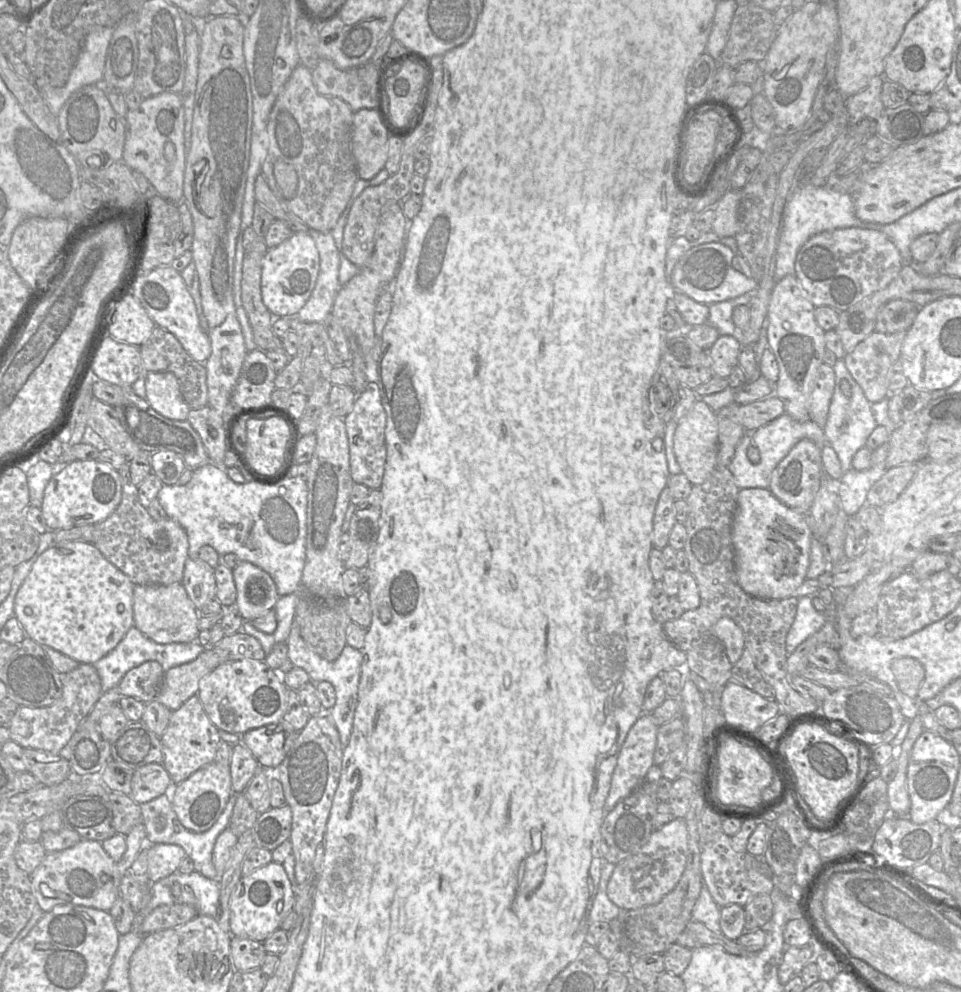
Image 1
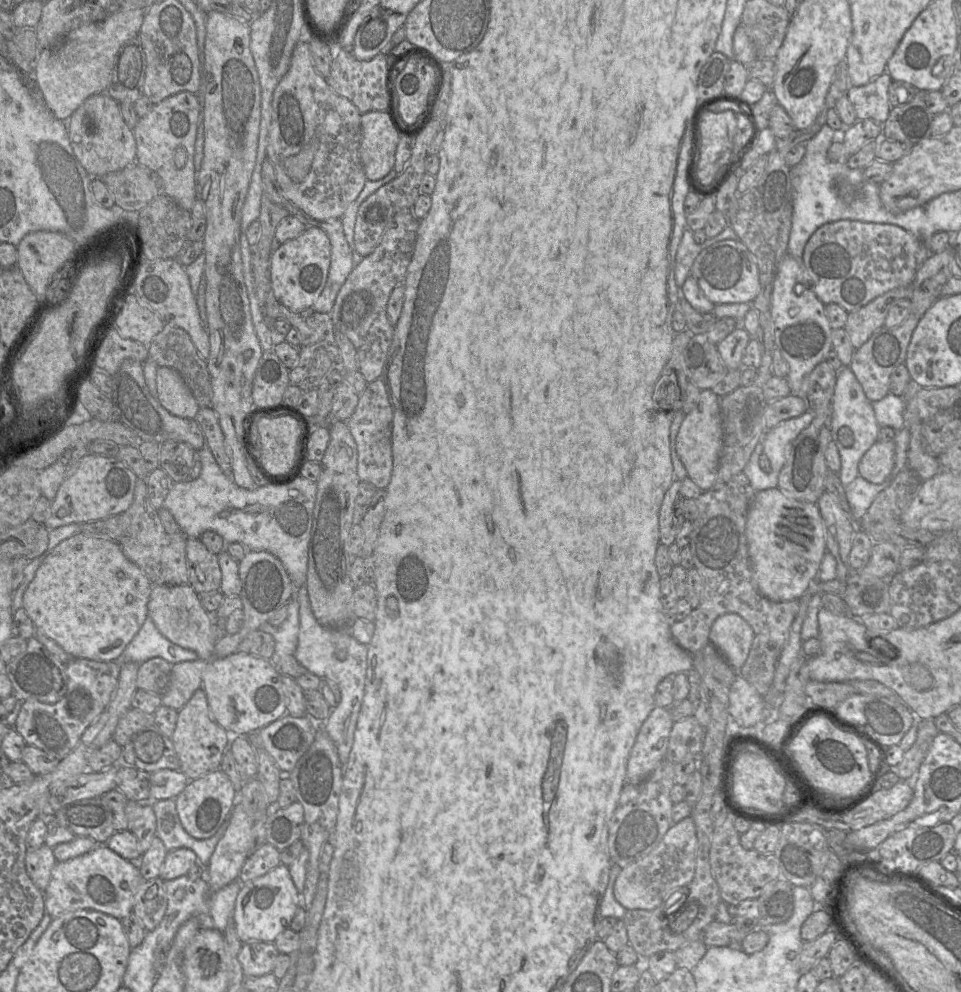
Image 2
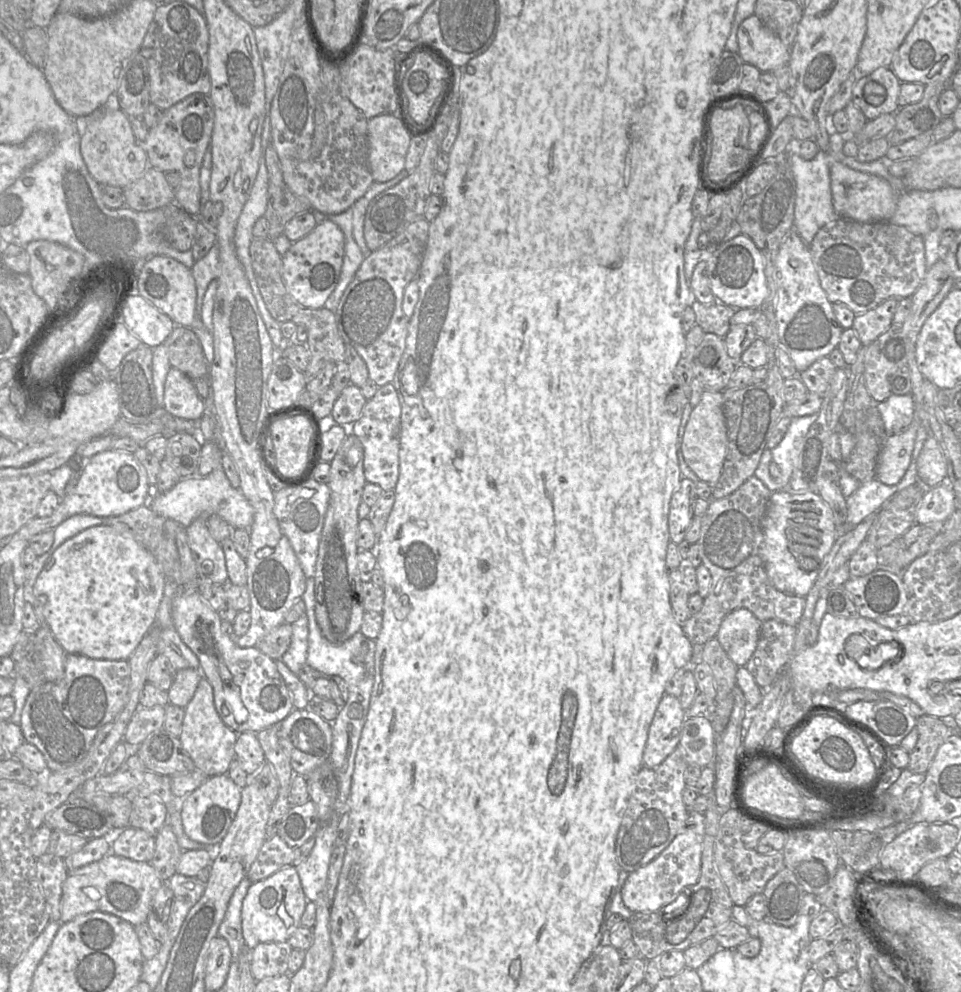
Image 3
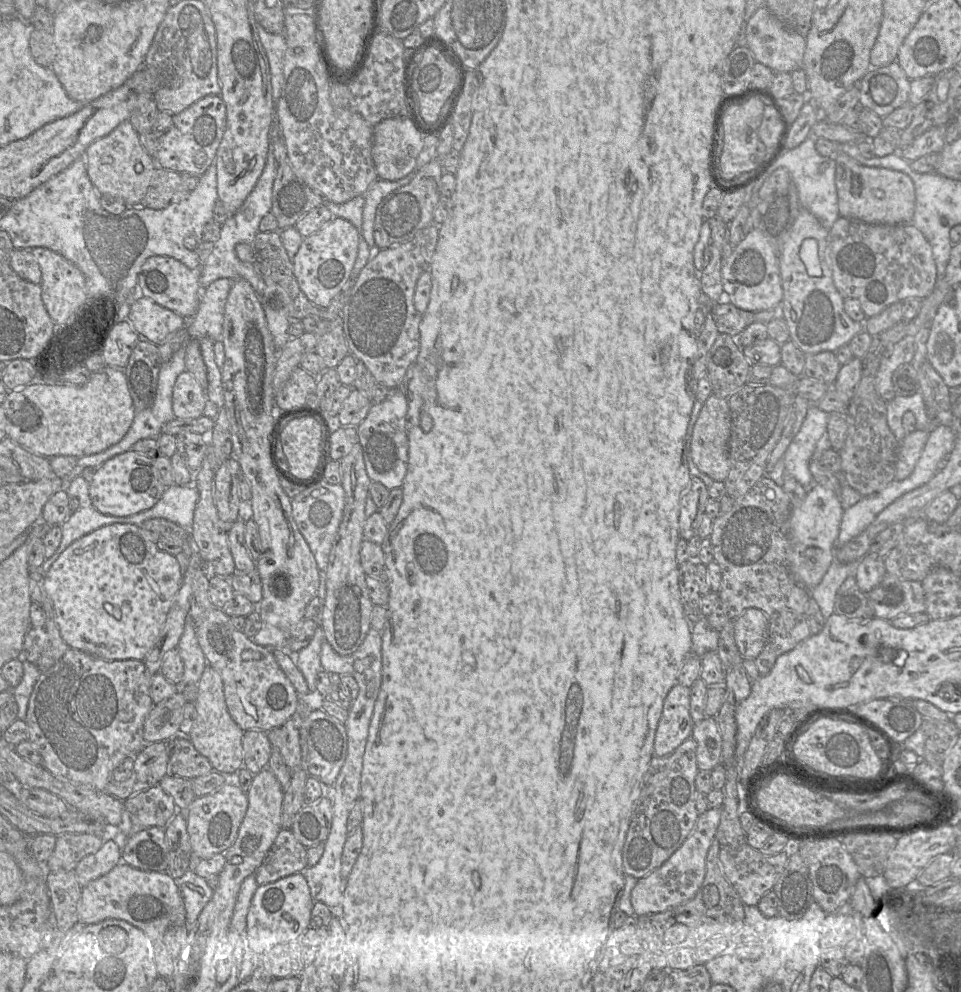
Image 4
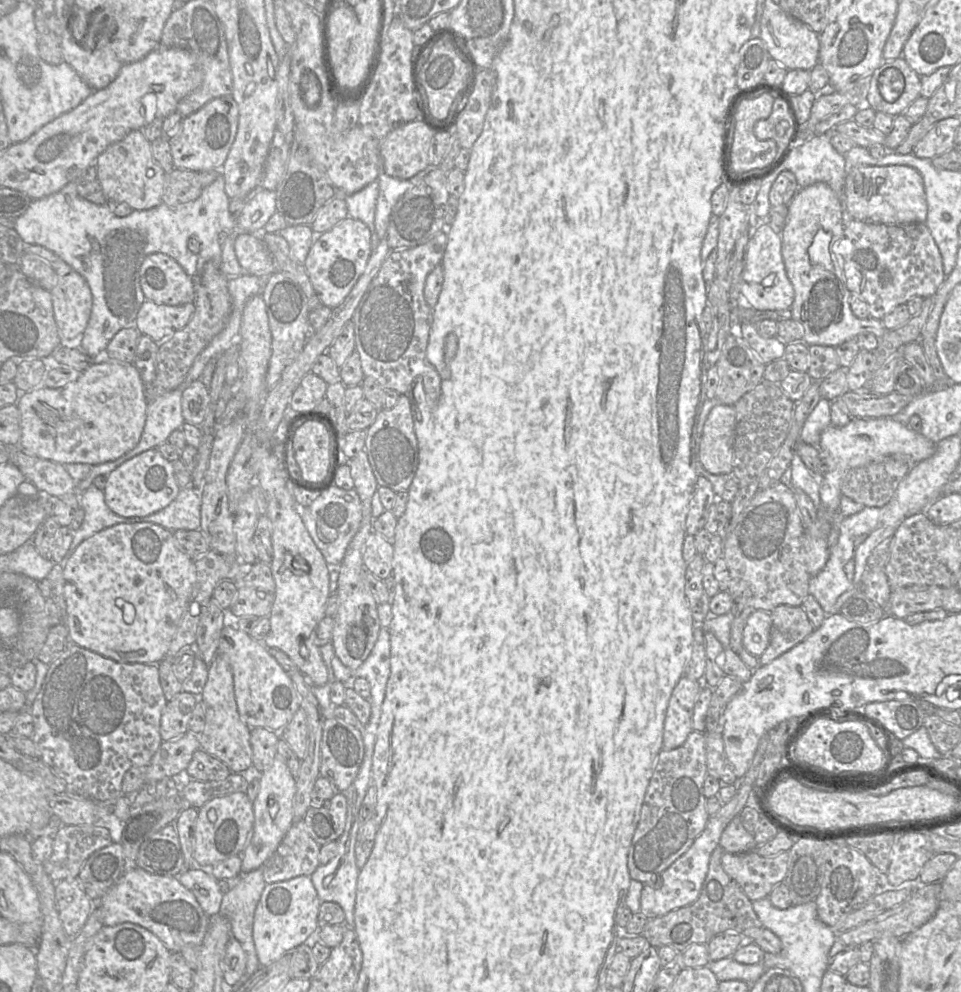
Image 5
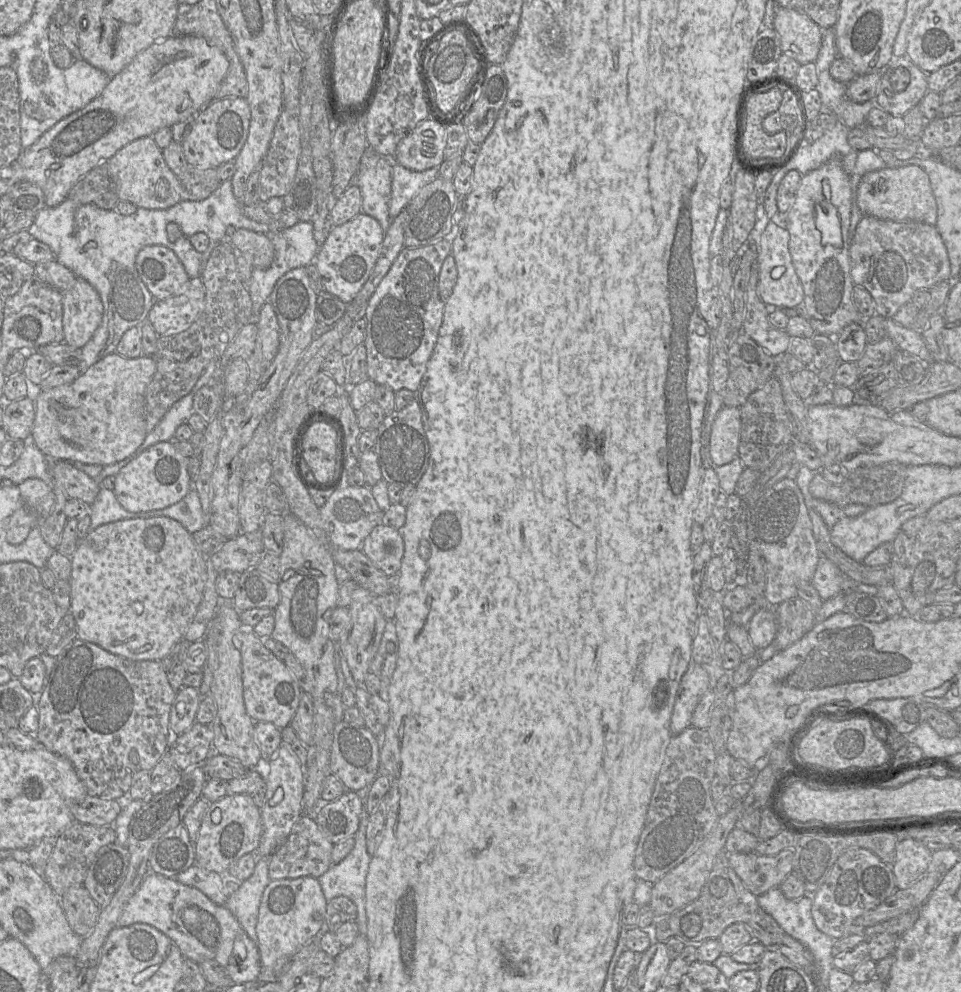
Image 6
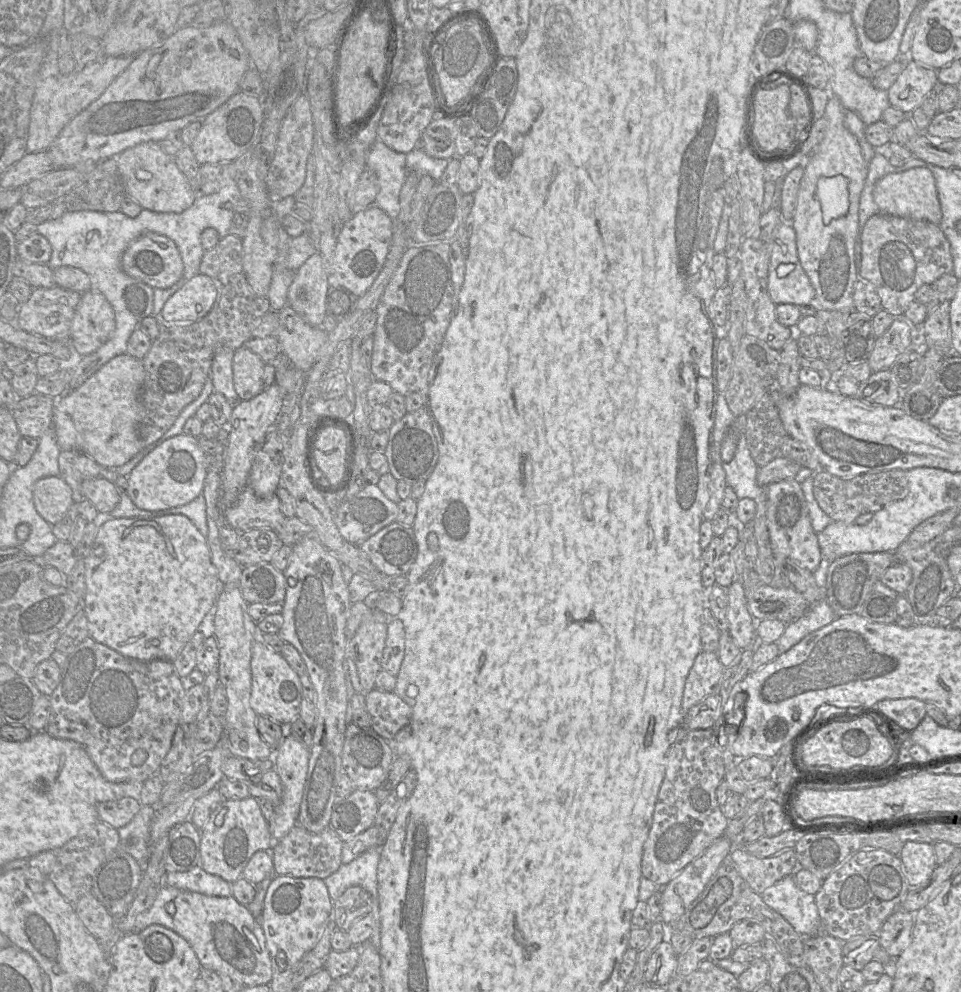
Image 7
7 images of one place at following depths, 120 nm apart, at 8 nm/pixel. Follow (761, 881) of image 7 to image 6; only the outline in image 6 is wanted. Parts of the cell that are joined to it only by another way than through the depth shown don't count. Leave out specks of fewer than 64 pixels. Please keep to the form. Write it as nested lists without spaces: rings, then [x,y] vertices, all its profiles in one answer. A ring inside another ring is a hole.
[[[793,849],[764,856],[756,852],[729,853],[728,860],[743,884],[755,896],[779,887],[792,872]]]

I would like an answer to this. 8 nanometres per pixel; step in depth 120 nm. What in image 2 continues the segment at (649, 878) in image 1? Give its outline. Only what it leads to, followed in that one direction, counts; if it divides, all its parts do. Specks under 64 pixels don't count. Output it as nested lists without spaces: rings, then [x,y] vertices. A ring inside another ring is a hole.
[[[689,816],[673,824],[648,855],[621,868],[613,888],[615,899],[626,910],[652,910],[659,907],[669,893],[692,881],[695,874],[696,848],[695,824]]]

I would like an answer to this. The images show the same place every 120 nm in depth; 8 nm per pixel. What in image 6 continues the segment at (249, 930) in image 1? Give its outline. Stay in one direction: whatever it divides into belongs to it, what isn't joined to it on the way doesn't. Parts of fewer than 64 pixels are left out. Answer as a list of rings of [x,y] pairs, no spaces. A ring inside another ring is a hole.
[[[315,877],[270,880],[262,895],[256,923],[261,966],[282,967],[301,948],[317,940],[325,930],[327,902]]]

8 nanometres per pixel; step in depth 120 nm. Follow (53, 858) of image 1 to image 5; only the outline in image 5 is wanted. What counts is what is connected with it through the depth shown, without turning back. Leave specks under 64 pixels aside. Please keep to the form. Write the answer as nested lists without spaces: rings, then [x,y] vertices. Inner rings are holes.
[[[141,868],[123,873],[98,902],[104,926],[124,922],[137,924],[151,931],[170,952],[180,953],[187,945],[200,946],[207,932],[208,916],[194,894],[184,887],[178,876],[151,874]]]

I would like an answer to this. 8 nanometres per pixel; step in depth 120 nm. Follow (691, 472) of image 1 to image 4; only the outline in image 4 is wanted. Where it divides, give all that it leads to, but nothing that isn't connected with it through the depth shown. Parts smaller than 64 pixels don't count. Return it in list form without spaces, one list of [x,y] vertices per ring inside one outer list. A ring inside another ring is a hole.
[[[711,394],[703,403],[694,425],[690,455],[697,468],[714,481],[725,481],[729,474],[728,440],[730,437],[730,408],[728,399]]]

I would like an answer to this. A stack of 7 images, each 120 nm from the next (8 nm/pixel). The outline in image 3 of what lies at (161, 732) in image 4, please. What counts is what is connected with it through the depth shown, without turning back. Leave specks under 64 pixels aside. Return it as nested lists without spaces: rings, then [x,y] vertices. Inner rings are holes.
[[[165,706],[138,708],[125,730],[123,741],[132,745],[140,745],[148,735],[163,729]]]

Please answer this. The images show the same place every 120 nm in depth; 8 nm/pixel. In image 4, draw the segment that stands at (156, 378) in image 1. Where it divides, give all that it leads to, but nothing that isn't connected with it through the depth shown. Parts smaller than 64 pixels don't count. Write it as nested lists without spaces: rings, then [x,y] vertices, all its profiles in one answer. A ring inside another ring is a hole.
[[[184,371],[177,377],[172,394],[175,418],[199,418],[203,415],[206,400],[205,391],[190,372]]]

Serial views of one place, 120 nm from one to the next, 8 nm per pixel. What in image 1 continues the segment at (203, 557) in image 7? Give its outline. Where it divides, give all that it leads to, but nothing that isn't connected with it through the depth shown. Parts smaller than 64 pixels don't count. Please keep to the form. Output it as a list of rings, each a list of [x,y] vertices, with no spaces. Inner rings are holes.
[[[57,542],[46,549],[32,565],[14,600],[14,616],[27,637],[47,645],[78,663],[93,664],[107,655],[134,625],[134,583],[109,562],[91,542]]]

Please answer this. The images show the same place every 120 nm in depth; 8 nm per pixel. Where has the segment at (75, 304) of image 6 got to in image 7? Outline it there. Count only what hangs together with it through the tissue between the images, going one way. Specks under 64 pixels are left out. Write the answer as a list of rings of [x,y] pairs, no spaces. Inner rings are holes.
[[[92,288],[82,293],[69,331],[69,343],[80,356],[95,352],[115,329],[115,314],[105,296]]]

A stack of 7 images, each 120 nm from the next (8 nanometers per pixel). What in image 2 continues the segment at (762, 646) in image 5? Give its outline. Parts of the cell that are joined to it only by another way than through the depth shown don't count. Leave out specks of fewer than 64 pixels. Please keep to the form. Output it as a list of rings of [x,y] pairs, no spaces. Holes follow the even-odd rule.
[[[735,613],[718,617],[709,634],[710,643],[725,656],[736,671],[744,665],[754,637],[751,626]]]

